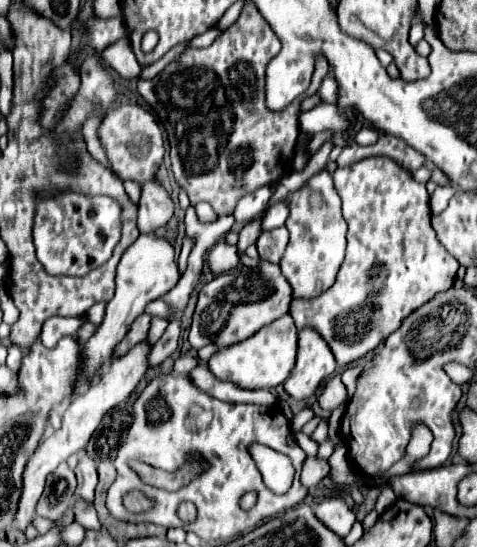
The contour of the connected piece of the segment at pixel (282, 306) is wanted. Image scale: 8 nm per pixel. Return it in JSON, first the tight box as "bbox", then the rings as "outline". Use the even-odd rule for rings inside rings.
{"bbox":[188,261,292,349],"outline":[[[262,261],[258,269],[236,267],[230,273],[216,275],[210,283],[202,287],[192,315],[188,341],[194,349],[210,345],[212,341],[218,347],[240,343],[252,337],[260,327],[286,315],[290,301],[292,289],[288,281],[284,281],[278,265]]]}

